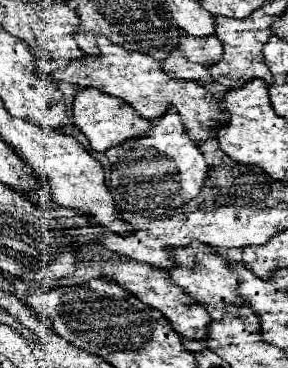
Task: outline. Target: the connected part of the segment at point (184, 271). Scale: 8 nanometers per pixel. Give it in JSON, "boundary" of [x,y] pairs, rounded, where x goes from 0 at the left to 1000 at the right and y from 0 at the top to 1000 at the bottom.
{"boundary":[[[681,652],[646,671],[597,677],[594,688],[604,693],[611,717],[597,728],[583,728],[590,766],[611,772],[618,783],[632,783],[694,832],[708,832],[743,870],[771,864],[778,826],[840,832],[833,815],[819,815],[819,750],[806,750],[806,739],[792,739],[778,704],[729,668]]]}

